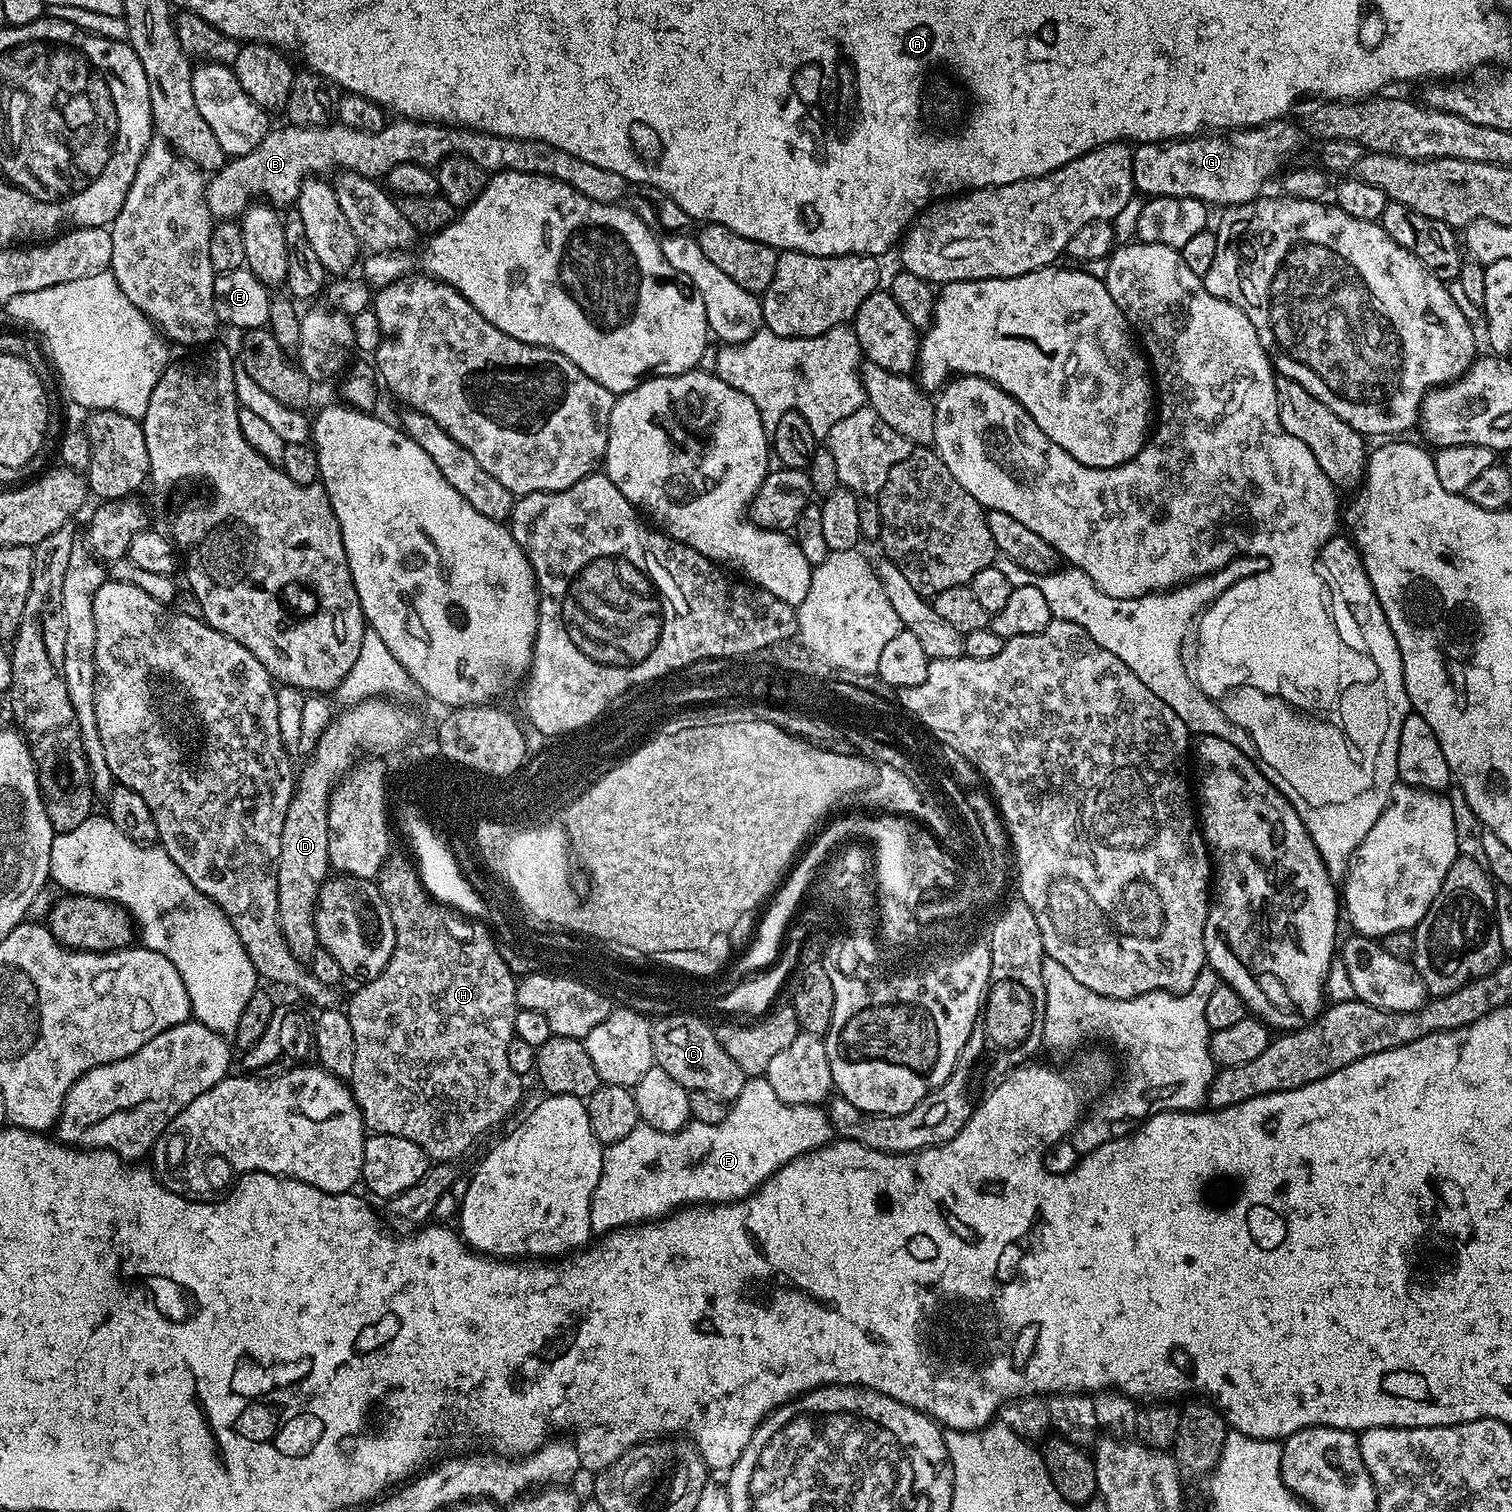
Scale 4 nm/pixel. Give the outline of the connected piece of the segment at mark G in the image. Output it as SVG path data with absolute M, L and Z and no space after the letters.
M1281 118L1261 124L1259 128L1238 128L1223 134L1197 134L1179 140L1136 144L1132 153L1135 191L1148 198L1194 198L1209 206L1248 204L1265 191L1264 183L1289 163L1287 160L1291 158L1292 151L1303 150L1305 129L1290 121Z

